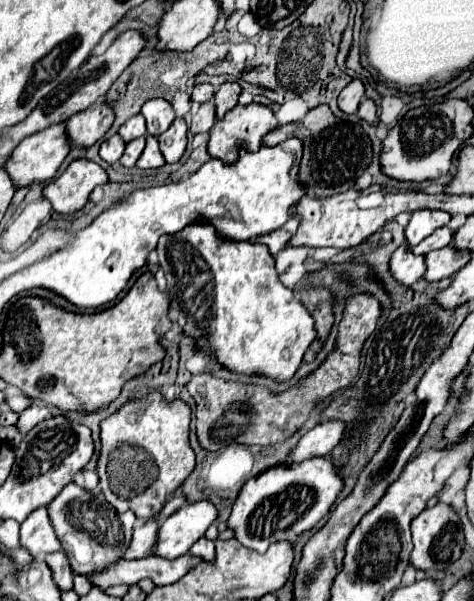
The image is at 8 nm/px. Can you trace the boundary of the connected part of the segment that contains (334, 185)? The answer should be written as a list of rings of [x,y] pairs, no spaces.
[[[319,105],[311,109],[303,121],[281,125],[265,135],[263,145],[279,145],[289,137],[297,137],[303,141],[303,159],[299,163],[299,181],[305,185],[305,195],[309,197],[331,197],[337,193],[345,193],[355,185],[355,179],[367,169],[371,163],[371,141],[357,123],[337,121],[327,105]]]

